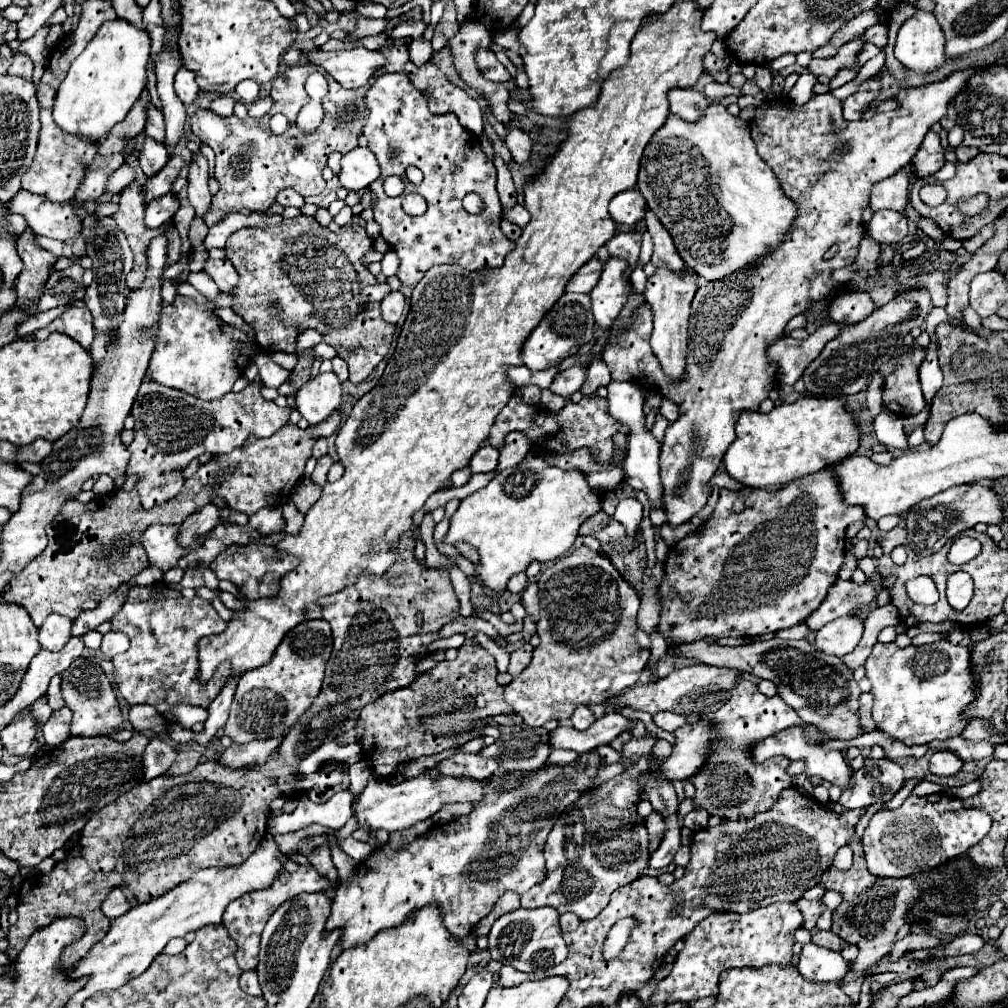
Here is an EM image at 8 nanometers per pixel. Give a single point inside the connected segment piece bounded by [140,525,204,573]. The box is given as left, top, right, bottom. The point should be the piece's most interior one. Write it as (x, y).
(160, 541)

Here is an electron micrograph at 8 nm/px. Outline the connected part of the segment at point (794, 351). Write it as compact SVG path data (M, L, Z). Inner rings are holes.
M835 322L824 323L806 341L784 337L772 347L768 347L768 357L780 365L778 367L780 383L794 385L802 377L810 359L816 359L818 353L824 349L824 345L838 333L840 325Z

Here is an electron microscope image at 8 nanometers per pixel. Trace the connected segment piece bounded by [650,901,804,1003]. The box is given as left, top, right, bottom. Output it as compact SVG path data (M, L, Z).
M774 903L744 915L712 913L700 921L686 937L684 949L676 955L670 975L658 983L652 1003L690 1003L718 995L718 977L728 967L764 967L766 963L788 965L792 959L794 931L804 925L796 903Z

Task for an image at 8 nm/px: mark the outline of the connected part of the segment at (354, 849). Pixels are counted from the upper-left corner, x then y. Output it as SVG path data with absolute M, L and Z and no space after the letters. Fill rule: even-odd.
M338 837L338 847L340 847L344 853L348 853L356 863L364 861L364 859L374 851L374 847L372 847L370 843L362 843L362 841L354 839L354 837L346 837L346 839L340 839L340 837Z

